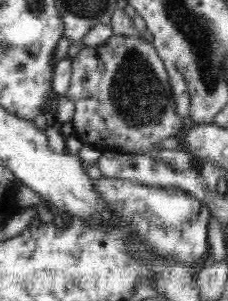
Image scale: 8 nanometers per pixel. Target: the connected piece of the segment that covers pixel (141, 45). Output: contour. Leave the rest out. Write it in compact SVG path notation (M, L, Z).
M113 34L102 46L82 46L82 50L71 61L71 82L66 95L74 101L73 130L83 145L102 152L117 150L120 154L125 152L147 156L148 152L163 150L160 147L162 140L179 138L180 132L189 124L187 118L176 113L165 62L152 43L137 36Z

